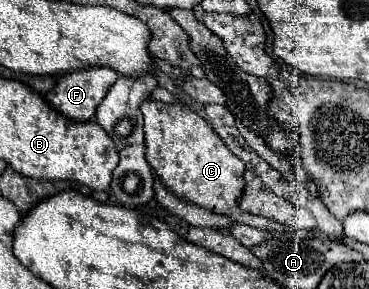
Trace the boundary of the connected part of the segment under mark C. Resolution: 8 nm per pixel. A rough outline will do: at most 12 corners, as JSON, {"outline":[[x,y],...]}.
{"outline":[[142,103],[146,161],[186,203],[238,207],[244,163],[200,115]]}

